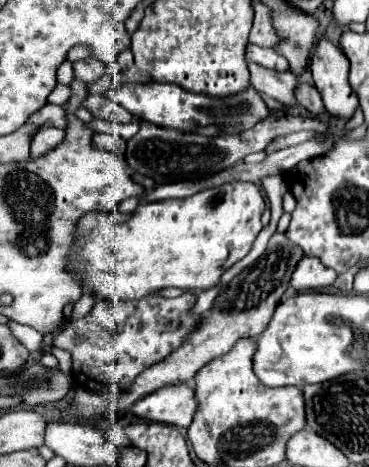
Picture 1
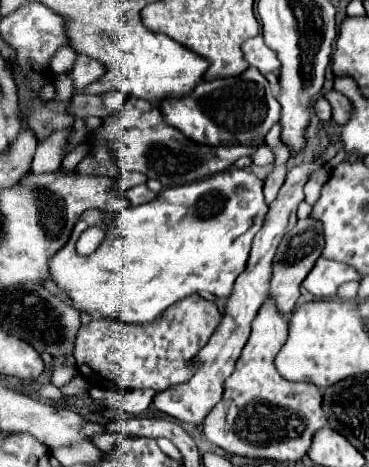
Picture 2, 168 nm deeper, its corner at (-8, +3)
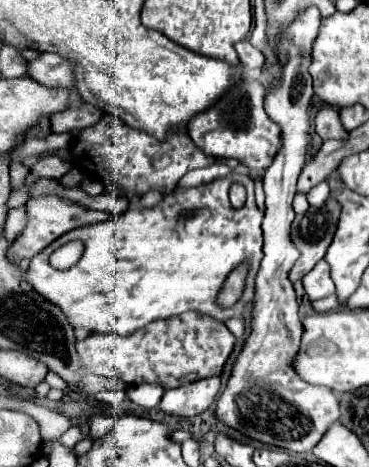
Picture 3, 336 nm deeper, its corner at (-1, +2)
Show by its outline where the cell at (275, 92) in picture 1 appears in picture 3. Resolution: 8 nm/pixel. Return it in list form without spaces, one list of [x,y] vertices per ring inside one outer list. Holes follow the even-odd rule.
[[[325,107],[317,113],[315,117],[315,131],[317,135],[325,141],[325,139],[341,139],[345,141],[345,137],[349,137],[347,129],[343,129],[339,113],[333,107]]]

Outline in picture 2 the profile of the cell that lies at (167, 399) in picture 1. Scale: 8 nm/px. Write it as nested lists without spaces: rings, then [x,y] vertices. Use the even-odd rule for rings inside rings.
[[[338,142],[336,146],[330,146],[314,162],[294,166],[286,174],[286,182],[280,188],[278,198],[270,204],[270,210],[268,210],[268,214],[264,218],[264,226],[260,228],[260,232],[254,238],[254,244],[252,244],[252,252],[250,252],[246,270],[236,278],[234,290],[232,290],[230,298],[224,304],[222,320],[220,320],[216,332],[212,334],[212,338],[208,340],[208,344],[196,354],[196,372],[192,374],[192,380],[188,380],[188,384],[178,384],[176,388],[166,388],[164,392],[158,392],[156,394],[156,400],[152,400],[152,404],[160,412],[164,412],[164,414],[168,414],[168,416],[172,416],[176,420],[182,420],[182,422],[200,424],[208,416],[208,412],[220,402],[222,392],[224,392],[224,380],[232,374],[234,362],[240,356],[240,352],[242,352],[242,348],[244,348],[244,344],[246,344],[246,340],[250,336],[250,324],[252,324],[254,316],[258,314],[260,306],[264,304],[264,300],[268,296],[268,282],[270,282],[270,274],[272,274],[270,262],[274,258],[276,246],[282,240],[284,232],[290,232],[296,226],[296,208],[304,200],[302,188],[304,188],[308,176],[314,170],[318,170],[322,164],[326,164],[336,154],[336,150],[340,146],[342,146],[342,142]]]

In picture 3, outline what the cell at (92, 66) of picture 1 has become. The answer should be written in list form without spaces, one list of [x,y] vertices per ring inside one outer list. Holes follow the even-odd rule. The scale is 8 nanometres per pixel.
[[[39,53],[37,59],[29,61],[27,75],[45,87],[67,87],[73,89],[71,63],[57,53]]]

